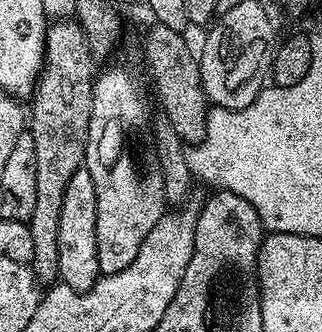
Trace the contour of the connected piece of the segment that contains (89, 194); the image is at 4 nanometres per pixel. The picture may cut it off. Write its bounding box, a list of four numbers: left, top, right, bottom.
[58,166,101,291]

